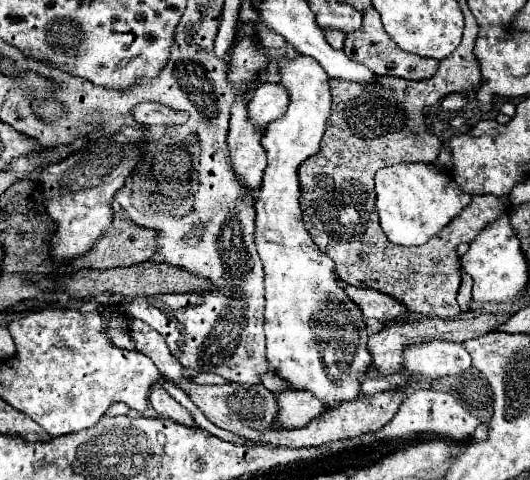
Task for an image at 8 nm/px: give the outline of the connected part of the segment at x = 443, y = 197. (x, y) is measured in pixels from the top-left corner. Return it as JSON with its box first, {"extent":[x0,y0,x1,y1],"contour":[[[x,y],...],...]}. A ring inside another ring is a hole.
{"extent":[375,162,471,246],"contour":[[[403,162],[381,168],[375,174],[375,194],[375,208],[379,214],[381,230],[393,244],[399,246],[425,244],[471,200],[471,196],[457,188],[449,174],[437,174],[437,170],[423,162]]]}

